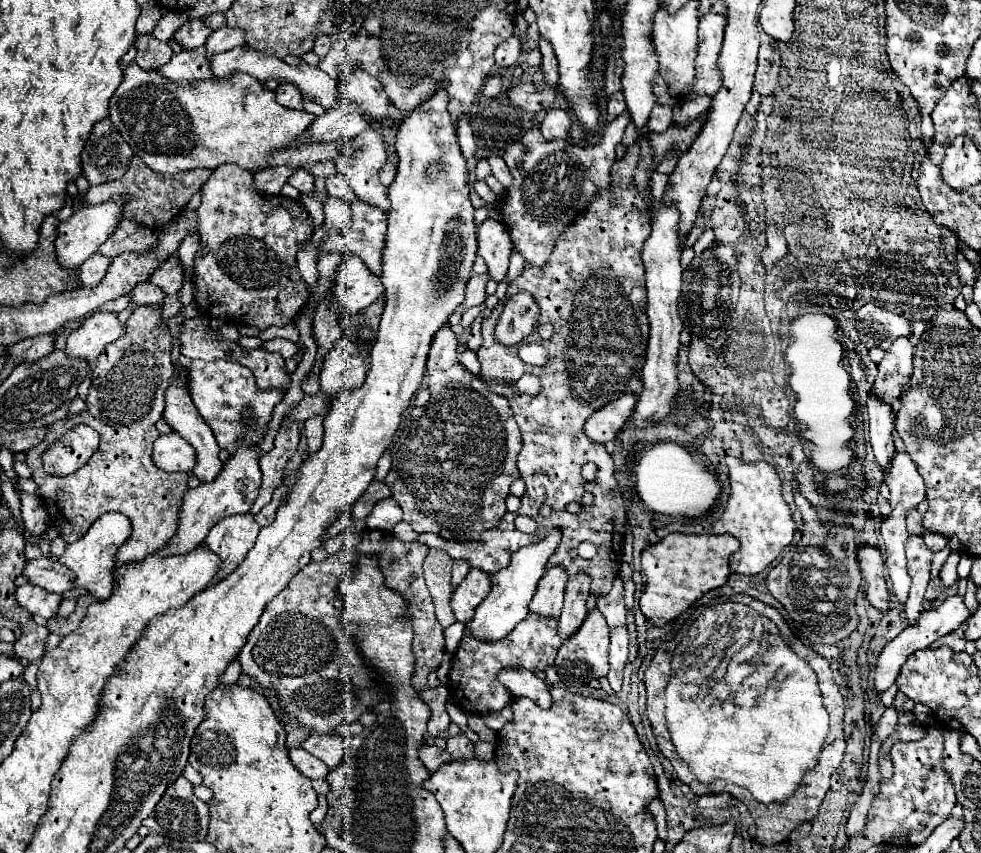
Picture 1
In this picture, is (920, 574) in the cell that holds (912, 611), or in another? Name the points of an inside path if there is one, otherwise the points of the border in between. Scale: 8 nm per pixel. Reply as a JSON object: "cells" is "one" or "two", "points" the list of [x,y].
{"cells":"one","points":[[914,593]]}

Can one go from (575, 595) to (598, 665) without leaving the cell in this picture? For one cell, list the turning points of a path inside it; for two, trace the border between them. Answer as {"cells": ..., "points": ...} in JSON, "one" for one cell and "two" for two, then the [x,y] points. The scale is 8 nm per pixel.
{"cells":"two","points":[[563,640],[573,637],[574,632],[580,628],[589,611]]}

